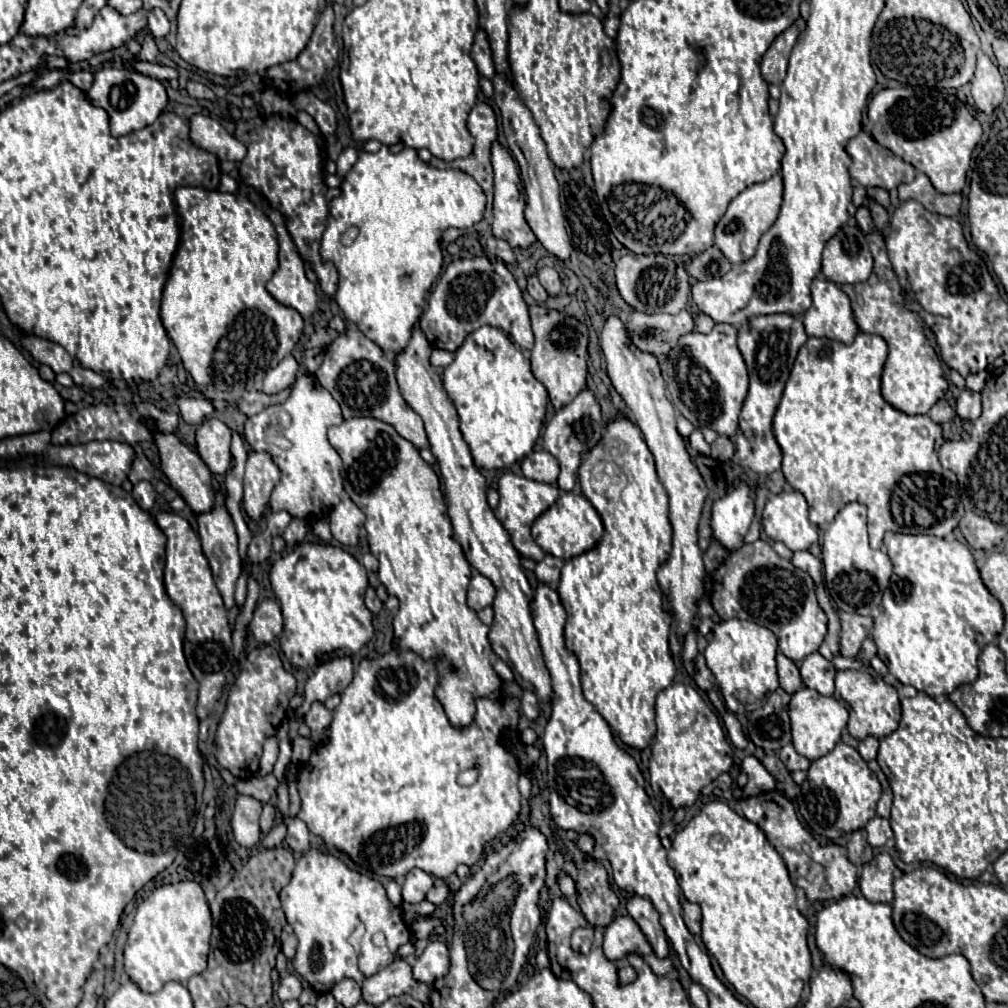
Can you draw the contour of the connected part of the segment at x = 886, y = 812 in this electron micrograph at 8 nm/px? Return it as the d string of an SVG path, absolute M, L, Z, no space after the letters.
M882 779L882 797L880 797L880 801L878 801L878 815L880 817L890 817L890 807L892 807L892 789L890 789L890 785L886 783L886 779Z

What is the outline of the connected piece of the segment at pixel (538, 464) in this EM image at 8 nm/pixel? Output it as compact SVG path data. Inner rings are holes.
M534 451L528 457L522 459L520 463L522 473L526 479L534 479L540 483L550 483L554 485L560 473L558 461L548 453L548 451Z

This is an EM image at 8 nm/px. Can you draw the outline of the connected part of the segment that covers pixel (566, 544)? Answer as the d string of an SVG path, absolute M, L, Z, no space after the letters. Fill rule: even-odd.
M562 493L552 507L548 507L532 525L532 537L542 547L542 551L560 557L560 559L572 559L588 549L592 549L600 537L602 537L604 525L598 515L598 511L584 499L580 493Z

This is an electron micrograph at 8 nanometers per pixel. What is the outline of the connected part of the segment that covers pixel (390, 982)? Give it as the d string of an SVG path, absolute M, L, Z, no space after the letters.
M396 957L388 967L384 967L384 971L378 971L362 983L362 999L372 1005L380 1005L388 997L404 993L426 1003L430 997L430 985L416 981L410 963L402 957Z

